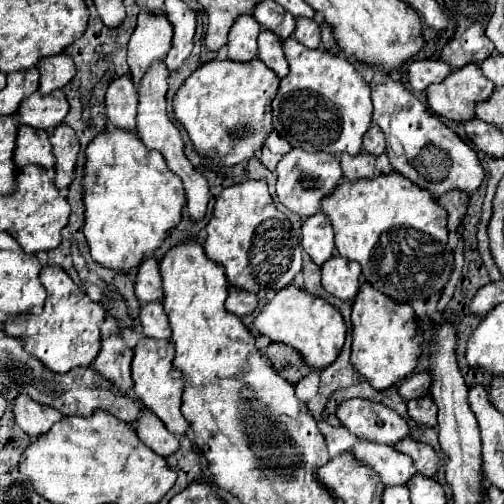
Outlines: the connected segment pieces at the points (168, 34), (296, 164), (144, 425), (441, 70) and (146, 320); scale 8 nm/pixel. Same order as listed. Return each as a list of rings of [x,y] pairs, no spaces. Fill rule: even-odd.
[[[140,9],[138,25],[128,43],[128,65],[132,81],[138,85],[142,75],[148,71],[152,61],[164,59],[172,43],[172,25],[164,11],[152,15],[152,11]]]
[[[300,147],[292,149],[288,155],[282,157],[282,161],[276,167],[276,175],[278,175],[278,181],[276,181],[278,201],[300,217],[316,215],[316,211],[320,211],[320,199],[328,197],[336,189],[338,181],[344,177],[340,163],[334,155],[328,155],[322,151],[306,153]]]
[[[144,409],[140,419],[136,421],[136,433],[140,435],[144,445],[160,453],[162,457],[170,457],[178,451],[178,437],[172,435],[164,427],[164,423],[160,423],[160,419],[156,419],[156,415],[148,409]]]
[[[412,61],[408,67],[408,79],[414,91],[424,91],[432,83],[440,83],[452,73],[452,67],[444,61]]]
[[[162,303],[142,305],[142,309],[140,309],[140,323],[142,323],[142,331],[144,331],[146,337],[170,341],[172,329],[170,329],[168,317],[166,317],[166,313],[162,309]]]

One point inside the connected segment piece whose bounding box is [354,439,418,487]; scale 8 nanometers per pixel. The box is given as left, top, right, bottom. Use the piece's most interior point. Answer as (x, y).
(395, 468)

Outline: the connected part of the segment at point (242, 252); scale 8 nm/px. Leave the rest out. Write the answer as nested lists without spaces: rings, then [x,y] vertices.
[[[264,179],[244,181],[240,185],[226,187],[216,199],[212,219],[208,221],[206,231],[208,239],[204,243],[204,251],[210,255],[212,261],[224,267],[228,283],[232,285],[226,299],[226,309],[232,315],[246,317],[254,313],[254,309],[258,307],[258,299],[254,293],[262,289],[266,289],[266,293],[276,293],[288,287],[302,269],[300,239],[292,231],[288,217],[276,209],[274,199],[268,191],[268,183]]]

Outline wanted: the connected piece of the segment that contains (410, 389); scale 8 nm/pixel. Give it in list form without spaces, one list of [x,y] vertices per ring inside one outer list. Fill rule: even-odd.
[[[428,371],[424,373],[414,373],[412,377],[404,379],[398,387],[398,393],[402,395],[402,399],[416,399],[428,393],[428,387],[432,385],[432,375]]]

